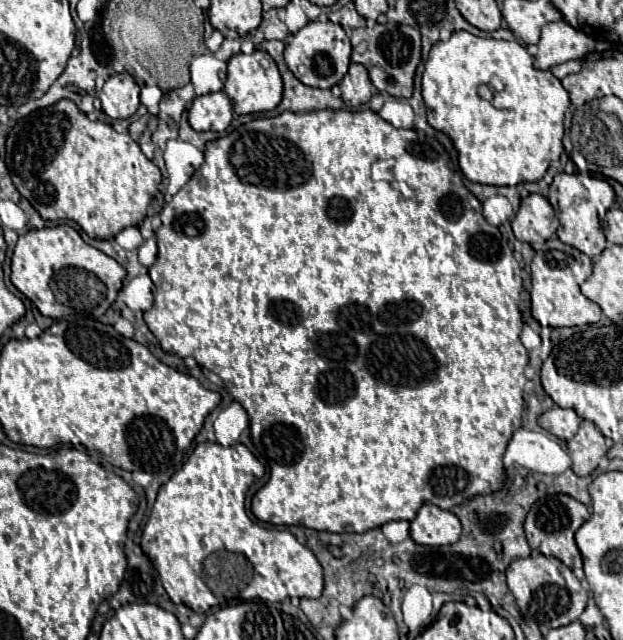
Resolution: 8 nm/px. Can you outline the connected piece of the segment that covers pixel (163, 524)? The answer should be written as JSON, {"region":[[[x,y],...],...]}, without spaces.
{"region":[[[202,442],[202,444],[198,444],[198,446],[194,448],[194,452],[190,454],[190,458],[184,462],[184,466],[160,488],[160,492],[158,492],[154,503],[154,508],[152,508],[152,512],[150,512],[150,516],[148,516],[148,522],[146,522],[144,530],[142,530],[142,542],[140,542],[140,546],[142,546],[142,550],[144,550],[144,554],[148,556],[150,562],[154,564],[154,568],[158,570],[160,580],[162,580],[162,586],[174,604],[183,604],[188,606],[188,608],[192,608],[192,610],[198,612],[198,614],[206,614],[208,608],[212,608],[219,603],[216,596],[210,592],[210,588],[208,588],[208,586],[204,584],[204,580],[202,580],[202,564],[204,564],[204,560],[206,560],[212,552],[220,552],[220,550],[244,554],[244,556],[250,560],[250,564],[254,566],[254,582],[252,582],[252,586],[248,584],[248,594],[252,594],[252,596],[248,596],[248,598],[260,598],[260,600],[268,600],[268,602],[282,602],[282,600],[294,598],[294,596],[296,596],[296,598],[320,598],[320,596],[322,596],[322,590],[324,590],[322,566],[320,566],[320,562],[316,560],[316,556],[314,556],[306,546],[302,546],[288,530],[276,529],[270,525],[268,525],[267,528],[263,525],[258,526],[256,522],[252,522],[252,520],[248,518],[245,511],[245,498],[248,488],[254,484],[256,476],[264,476],[264,466],[254,458],[254,454],[252,454],[244,444],[234,444],[234,446],[224,448],[224,446],[220,446],[218,442]]]}

